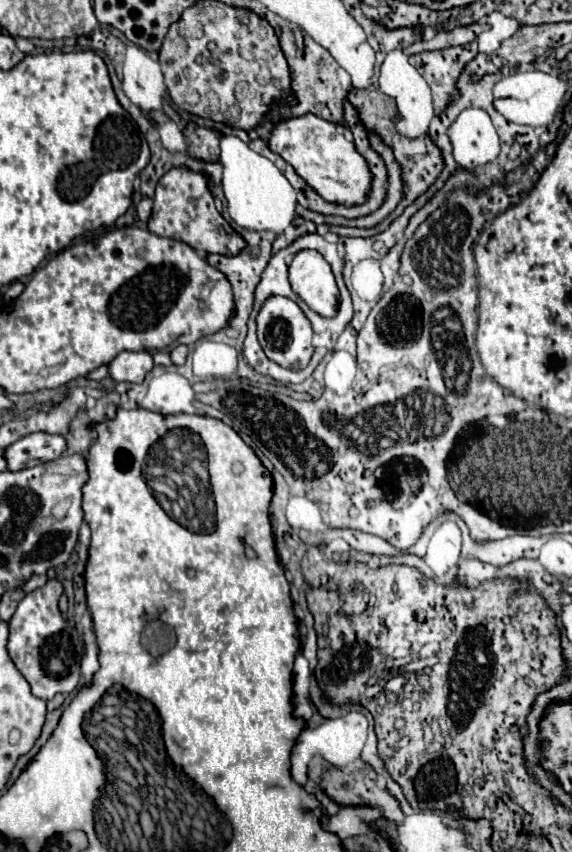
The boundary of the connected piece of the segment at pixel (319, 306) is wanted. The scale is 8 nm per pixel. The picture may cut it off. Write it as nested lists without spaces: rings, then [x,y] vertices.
[[[300,251],[290,265],[290,285],[294,293],[318,315],[334,317],[338,305],[338,287],[330,265],[316,251]]]

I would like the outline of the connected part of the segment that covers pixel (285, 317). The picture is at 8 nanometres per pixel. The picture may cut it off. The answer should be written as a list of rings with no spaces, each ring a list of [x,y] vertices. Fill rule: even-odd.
[[[270,297],[262,305],[256,317],[256,323],[258,323],[258,341],[270,361],[292,371],[302,371],[308,365],[314,353],[314,347],[312,347],[314,333],[312,333],[310,321],[306,319],[306,315],[300,311],[300,307],[294,301],[286,297]]]

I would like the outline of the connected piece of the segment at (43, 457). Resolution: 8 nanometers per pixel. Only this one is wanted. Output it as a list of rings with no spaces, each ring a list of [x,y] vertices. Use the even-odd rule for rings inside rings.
[[[32,433],[16,441],[6,449],[6,461],[10,471],[20,471],[26,467],[34,467],[44,461],[58,459],[66,453],[66,437],[56,433]]]

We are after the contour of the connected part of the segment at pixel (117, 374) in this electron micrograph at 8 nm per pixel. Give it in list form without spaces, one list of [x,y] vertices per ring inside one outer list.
[[[124,351],[110,363],[110,377],[114,381],[142,383],[146,373],[154,367],[152,355],[148,351]]]

